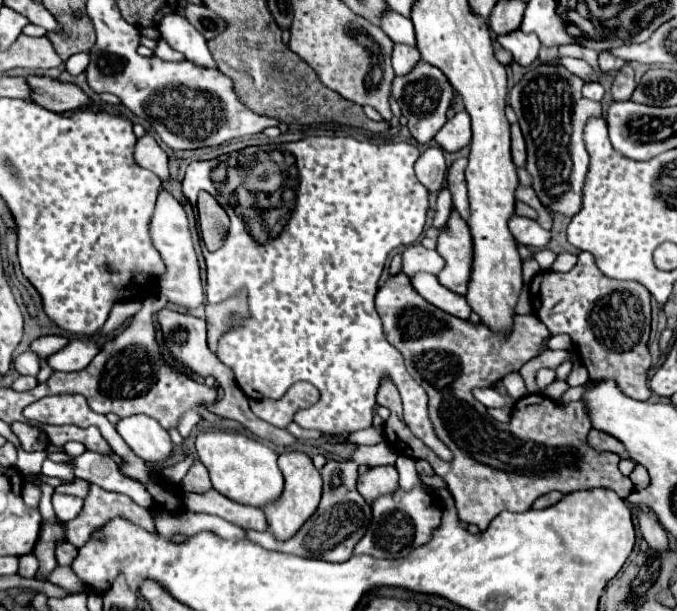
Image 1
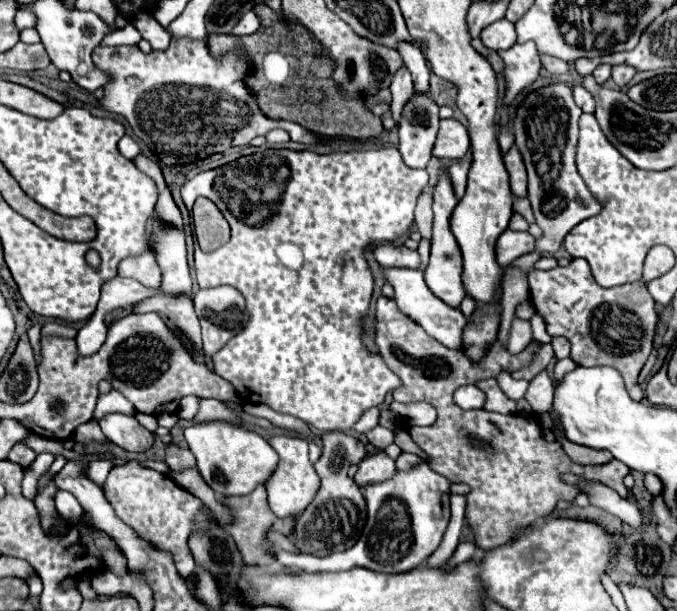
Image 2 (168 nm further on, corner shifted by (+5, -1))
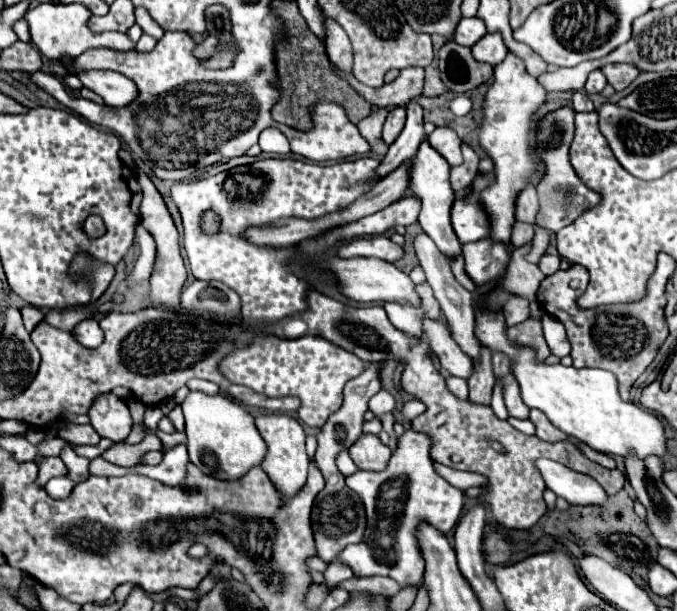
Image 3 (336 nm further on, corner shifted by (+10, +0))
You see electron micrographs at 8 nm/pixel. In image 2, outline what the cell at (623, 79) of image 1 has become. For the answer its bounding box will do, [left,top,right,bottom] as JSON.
[611,66,635,88]

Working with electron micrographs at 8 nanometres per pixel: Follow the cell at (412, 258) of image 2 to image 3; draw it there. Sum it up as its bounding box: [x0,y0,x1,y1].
[338,235,404,263]

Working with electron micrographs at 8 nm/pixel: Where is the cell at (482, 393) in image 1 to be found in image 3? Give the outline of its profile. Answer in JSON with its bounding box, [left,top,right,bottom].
[446,377,468,399]

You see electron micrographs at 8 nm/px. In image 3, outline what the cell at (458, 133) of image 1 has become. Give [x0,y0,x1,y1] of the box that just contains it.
[428,127,462,167]

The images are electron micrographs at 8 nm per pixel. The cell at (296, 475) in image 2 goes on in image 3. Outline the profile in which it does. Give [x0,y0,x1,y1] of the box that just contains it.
[256,415,308,495]

